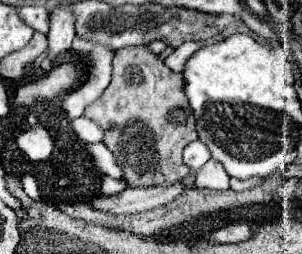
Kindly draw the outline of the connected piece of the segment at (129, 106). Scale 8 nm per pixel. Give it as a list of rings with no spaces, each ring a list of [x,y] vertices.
[[[147,47],[117,49],[113,59],[113,79],[103,95],[85,109],[85,117],[91,117],[105,129],[105,145],[123,167],[123,179],[129,185],[165,185],[167,181],[173,183],[177,179],[189,177],[191,169],[183,163],[181,153],[191,141],[197,139],[197,129],[193,109],[189,109],[189,99],[185,97],[183,87],[185,79],[181,77],[181,73],[173,73],[165,65],[165,61],[161,61],[159,55],[155,55]]]

